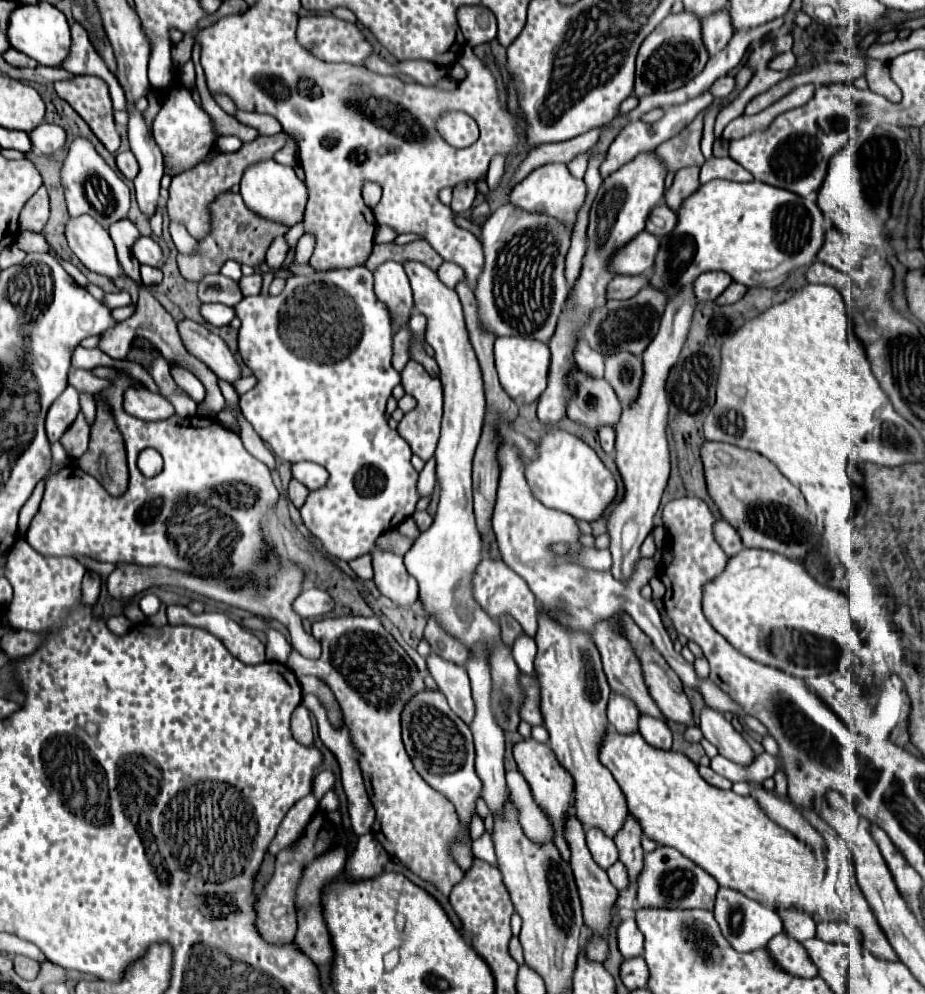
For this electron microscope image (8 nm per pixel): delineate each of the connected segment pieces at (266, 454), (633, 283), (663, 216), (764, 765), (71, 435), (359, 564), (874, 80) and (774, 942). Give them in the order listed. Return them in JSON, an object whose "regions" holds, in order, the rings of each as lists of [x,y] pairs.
{"regions":[[[[239,413],[239,421],[241,421],[241,435],[243,435],[243,445],[259,459],[259,461],[263,461],[269,469],[275,469],[275,457],[273,457],[273,453],[265,447],[265,443],[257,437],[257,433],[253,431],[253,427],[241,417],[241,413]]],[[[617,275],[609,285],[609,299],[631,299],[649,285],[645,275]]],[[[659,203],[649,215],[645,229],[655,237],[665,237],[675,229],[675,225],[677,225],[677,213],[673,213],[665,203]]],[[[767,752],[756,756],[750,765],[737,765],[721,755],[711,759],[711,769],[729,781],[765,781],[767,777],[773,777],[777,771],[779,759],[769,757]]],[[[79,413],[73,425],[63,433],[59,441],[71,459],[79,459],[89,447],[89,435],[91,435],[91,425],[87,423],[85,415]]],[[[365,555],[365,557],[357,557],[353,561],[349,561],[349,567],[355,571],[355,575],[359,579],[373,579],[373,567],[371,567],[371,557]]],[[[865,57],[865,79],[869,83],[869,89],[873,89],[875,93],[887,95],[891,101],[901,101],[901,93],[899,89],[895,89],[895,83],[889,77],[889,67],[883,61]]],[[[781,931],[777,937],[773,937],[767,947],[773,953],[775,961],[783,969],[789,969],[789,973],[797,973],[797,977],[815,977],[817,975],[817,965],[813,961],[809,961],[811,957],[807,955],[805,947],[799,941],[795,941],[793,937],[789,937],[787,931]]]]}

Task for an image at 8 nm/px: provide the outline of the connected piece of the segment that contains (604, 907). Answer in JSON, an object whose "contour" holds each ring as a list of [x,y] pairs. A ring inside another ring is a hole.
{"contour":[[[573,815],[571,821],[565,823],[565,835],[567,835],[567,841],[569,841],[569,847],[571,847],[571,867],[573,867],[573,875],[575,875],[575,881],[577,881],[577,887],[579,887],[579,897],[581,897],[581,905],[583,905],[583,917],[585,917],[585,923],[589,925],[589,929],[601,937],[601,939],[607,939],[609,937],[609,927],[611,927],[611,917],[613,917],[613,907],[617,903],[617,889],[611,885],[611,881],[605,877],[605,871],[593,861],[587,845],[585,845],[585,831],[583,831],[583,825],[581,821]]]}

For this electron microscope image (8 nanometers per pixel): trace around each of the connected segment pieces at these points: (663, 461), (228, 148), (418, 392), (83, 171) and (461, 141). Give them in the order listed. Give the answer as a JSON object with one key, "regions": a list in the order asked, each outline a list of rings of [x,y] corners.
{"regions":[[[[693,285],[683,287],[673,295],[667,303],[665,315],[661,319],[661,329],[657,337],[645,349],[645,385],[641,387],[641,401],[633,405],[633,409],[623,409],[623,417],[617,425],[617,443],[615,443],[615,463],[621,471],[625,483],[625,497],[621,503],[613,507],[613,513],[607,519],[609,535],[611,535],[611,555],[613,567],[611,573],[617,581],[631,579],[637,561],[641,559],[641,545],[645,537],[653,529],[653,517],[659,509],[659,501],[663,489],[669,479],[671,459],[669,459],[669,443],[667,443],[667,415],[669,415],[669,395],[667,395],[667,377],[673,365],[677,365],[681,357],[681,349],[687,341],[693,313],[697,307],[697,297],[693,293]]],[[[223,135],[223,137],[219,137],[217,141],[215,141],[215,147],[219,149],[219,151],[225,151],[225,153],[233,153],[233,151],[237,151],[239,147],[241,147],[241,139],[239,137],[235,137],[235,135]]],[[[409,361],[409,365],[401,371],[401,385],[405,387],[405,393],[413,395],[417,399],[417,407],[403,415],[397,431],[399,435],[411,445],[413,453],[419,455],[423,461],[431,459],[437,447],[437,441],[441,437],[441,417],[443,417],[443,387],[439,378],[433,378],[423,369],[421,363]]],[[[77,137],[69,147],[67,159],[61,169],[61,183],[65,189],[65,199],[71,217],[91,215],[99,225],[107,229],[113,223],[125,219],[129,213],[131,207],[129,187],[123,183],[123,179],[117,177],[117,173],[95,151],[95,147],[83,137]]],[[[457,111],[445,113],[445,117],[437,121],[437,129],[453,147],[469,147],[479,139],[477,123],[469,115]]]]}

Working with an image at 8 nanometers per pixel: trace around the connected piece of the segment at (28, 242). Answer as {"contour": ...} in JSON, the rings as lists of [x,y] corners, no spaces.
{"contour":[[[28,230],[19,233],[15,240],[15,245],[24,251],[25,253],[40,252],[45,253],[47,251],[52,251],[50,246],[47,246],[44,236],[41,233],[35,234],[36,232],[31,232]]]}

